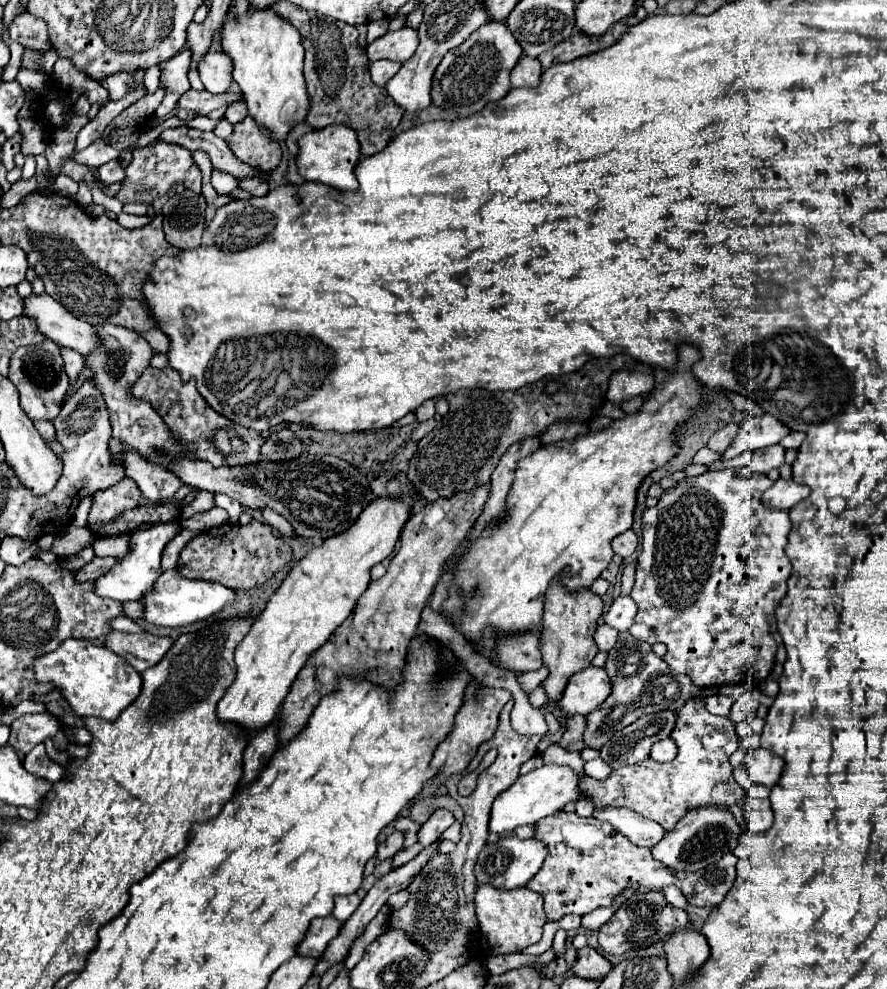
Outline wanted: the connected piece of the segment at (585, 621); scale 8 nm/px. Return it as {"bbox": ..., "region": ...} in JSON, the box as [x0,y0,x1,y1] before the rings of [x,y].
{"bbox":[542,581,602,709],"region":[[[554,581],[546,593],[544,603],[544,617],[542,617],[542,657],[544,665],[548,667],[550,675],[544,679],[542,687],[548,697],[548,705],[552,709],[558,709],[558,699],[562,699],[562,691],[566,689],[568,679],[578,673],[580,669],[586,669],[594,655],[598,653],[598,647],[594,643],[594,631],[598,627],[598,619],[602,615],[602,599],[594,595],[590,589],[584,589],[582,593],[568,593],[560,583]]]}

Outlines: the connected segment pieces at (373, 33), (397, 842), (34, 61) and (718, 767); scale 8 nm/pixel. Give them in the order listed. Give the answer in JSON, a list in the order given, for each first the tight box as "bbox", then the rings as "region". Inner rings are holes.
[{"bbox":[367,18,389,43],"region":[[[384,18],[377,21],[369,21],[367,23],[367,42],[372,43],[377,38],[384,36],[389,27],[389,19]]]},{"bbox":[376,831,404,861],"region":[[[394,831],[382,845],[378,845],[376,859],[378,861],[384,861],[388,857],[394,857],[402,847],[404,847],[404,835],[400,831]]]},{"bbox":[22,49,42,71],"region":[[[24,49],[24,55],[22,55],[22,67],[24,69],[32,69],[32,71],[42,71],[40,69],[40,51],[34,51],[34,49]]]},{"bbox":[582,697,746,829],"region":[[[694,697],[676,711],[676,727],[670,737],[678,747],[678,755],[670,763],[646,759],[644,763],[612,771],[604,781],[586,777],[582,783],[584,791],[598,807],[628,807],[646,819],[654,819],[664,829],[672,829],[692,807],[708,803],[730,807],[746,797],[744,789],[732,777],[728,761],[740,741],[736,727],[728,717],[716,717],[706,711],[704,697]]]}]

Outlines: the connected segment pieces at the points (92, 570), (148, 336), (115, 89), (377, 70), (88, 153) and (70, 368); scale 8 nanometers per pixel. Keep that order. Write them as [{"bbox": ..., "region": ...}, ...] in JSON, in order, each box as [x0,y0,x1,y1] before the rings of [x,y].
[{"bbox":[74,557,114,583],"region":[[[94,557],[90,563],[86,563],[82,569],[78,569],[78,571],[74,573],[74,579],[78,579],[80,583],[82,583],[82,581],[94,581],[94,579],[100,577],[102,573],[106,573],[112,565],[114,565],[114,559],[112,559],[112,557],[104,557],[104,559]]]},{"bbox":[142,329,168,353],"region":[[[160,329],[144,331],[142,335],[144,335],[144,339],[150,343],[150,347],[152,347],[156,353],[166,353],[166,351],[168,351],[168,337],[166,337]]]},{"bbox":[102,71,144,99],"region":[[[136,71],[136,73],[118,73],[118,75],[110,75],[108,79],[102,79],[102,87],[106,87],[110,99],[120,99],[126,93],[126,85],[128,81],[132,81],[132,77],[142,83],[144,71]]]},{"bbox":[370,63,398,87],"region":[[[382,63],[382,65],[378,65],[378,67],[370,67],[370,75],[372,75],[372,79],[374,79],[374,83],[376,85],[380,85],[380,87],[384,87],[384,83],[394,75],[398,71],[398,65],[394,63]]]},{"bbox":[74,139,120,169],"region":[[[102,139],[96,140],[86,149],[74,155],[77,163],[97,169],[104,163],[113,159],[118,159],[120,151],[112,148],[110,144],[105,143]]]},{"bbox":[60,347,84,383],"region":[[[60,347],[60,355],[64,359],[64,365],[66,365],[66,373],[70,377],[70,383],[74,383],[80,375],[80,371],[84,369],[84,357],[74,351],[74,349],[68,349],[68,347]]]}]

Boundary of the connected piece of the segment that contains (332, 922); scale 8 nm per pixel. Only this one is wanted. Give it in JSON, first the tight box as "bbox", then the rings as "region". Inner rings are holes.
{"bbox":[298,915,344,957],"region":[[[334,915],[328,917],[316,917],[310,923],[310,929],[304,937],[304,941],[298,947],[298,955],[306,955],[306,957],[322,957],[322,953],[326,951],[328,943],[340,933],[344,923],[338,923],[338,919],[334,919]]]}

